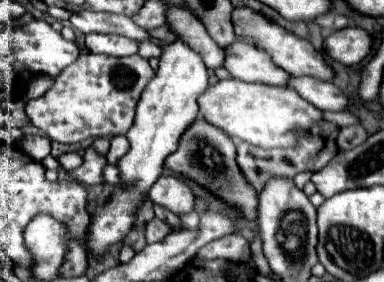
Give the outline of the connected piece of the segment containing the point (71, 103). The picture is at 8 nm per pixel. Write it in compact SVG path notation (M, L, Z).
M105 54L79 56L55 78L55 84L41 98L25 104L25 112L33 126L61 144L77 144L101 136L123 136L133 126L139 96L153 76L155 70L149 60L139 54L123 58Z

